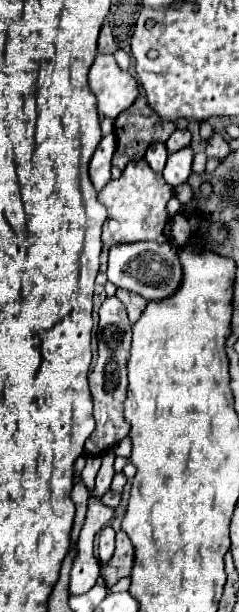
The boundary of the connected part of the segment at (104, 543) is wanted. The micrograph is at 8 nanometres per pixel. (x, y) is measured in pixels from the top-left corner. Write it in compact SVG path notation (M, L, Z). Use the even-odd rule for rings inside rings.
M105 526L99 532L99 564L107 566L107 562L111 560L115 548L115 530L111 526Z

